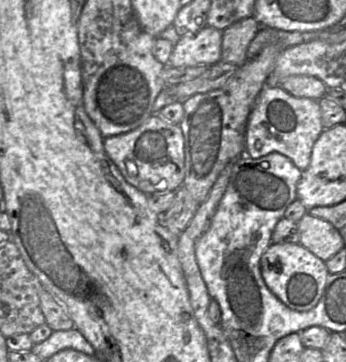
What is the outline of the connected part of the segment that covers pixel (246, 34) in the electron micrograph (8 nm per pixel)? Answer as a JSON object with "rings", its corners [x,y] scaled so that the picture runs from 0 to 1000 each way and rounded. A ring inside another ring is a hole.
{"rings":[[[720,47],[642,86],[639,171],[702,182],[714,171],[717,127],[749,80],[751,66],[731,47]]]}

